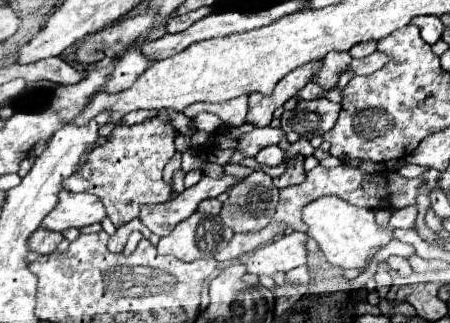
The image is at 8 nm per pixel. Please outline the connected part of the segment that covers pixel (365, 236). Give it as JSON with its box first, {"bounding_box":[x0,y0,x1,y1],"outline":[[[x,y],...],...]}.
{"bounding_box":[303,197,395,269],"outline":[[[321,197],[303,209],[303,221],[309,225],[309,237],[313,237],[327,261],[341,269],[365,269],[369,253],[375,247],[385,247],[395,239],[391,227],[379,227],[371,209],[355,207],[341,197]]]}

